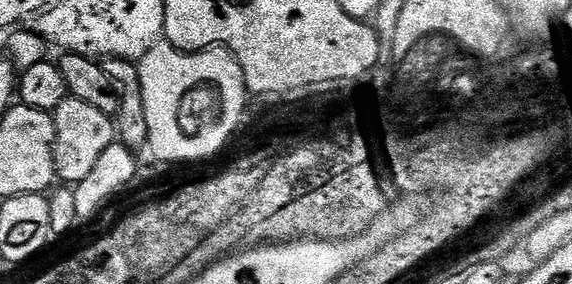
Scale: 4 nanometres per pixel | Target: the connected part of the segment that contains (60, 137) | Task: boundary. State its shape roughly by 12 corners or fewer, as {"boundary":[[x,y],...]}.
{"boundary":[[67,95],[54,118],[54,175],[73,187],[115,144],[111,114]]}

